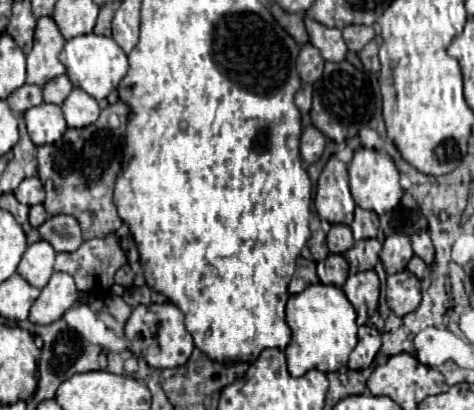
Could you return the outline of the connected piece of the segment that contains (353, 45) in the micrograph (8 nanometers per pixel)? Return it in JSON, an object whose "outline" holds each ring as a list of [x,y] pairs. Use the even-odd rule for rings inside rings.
{"outline":[[[351,24],[351,26],[343,28],[343,40],[345,40],[345,44],[351,52],[359,52],[367,42],[373,40],[373,36],[375,36],[375,32],[373,32],[371,26]]]}

